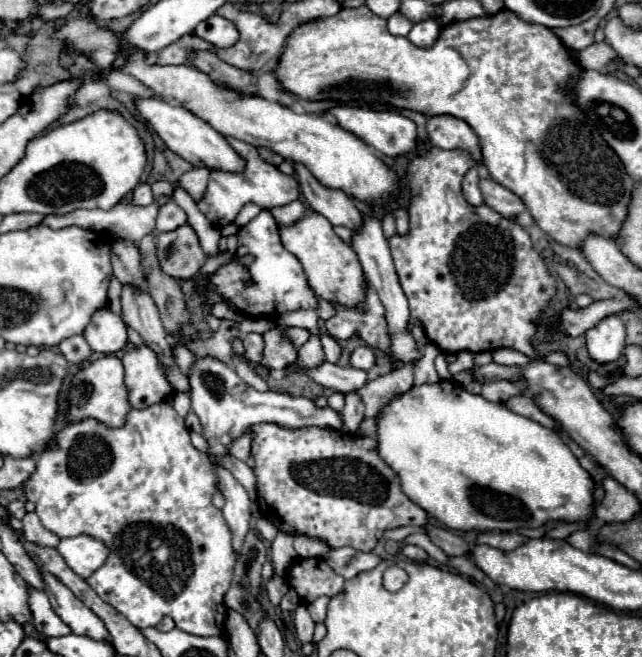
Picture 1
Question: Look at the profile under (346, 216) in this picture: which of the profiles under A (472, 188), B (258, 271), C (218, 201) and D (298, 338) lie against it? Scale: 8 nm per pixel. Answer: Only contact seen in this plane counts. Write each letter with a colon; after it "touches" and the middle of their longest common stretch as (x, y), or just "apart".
A: apart
B: apart
C: touches (298, 183)
D: apart

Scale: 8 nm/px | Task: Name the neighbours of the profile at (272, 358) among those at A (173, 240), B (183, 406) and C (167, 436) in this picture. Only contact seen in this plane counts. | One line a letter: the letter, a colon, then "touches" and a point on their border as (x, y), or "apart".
A: apart
B: apart
C: apart

